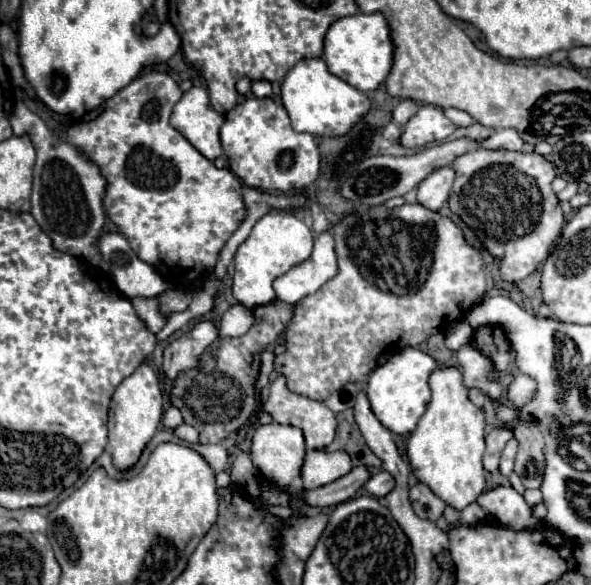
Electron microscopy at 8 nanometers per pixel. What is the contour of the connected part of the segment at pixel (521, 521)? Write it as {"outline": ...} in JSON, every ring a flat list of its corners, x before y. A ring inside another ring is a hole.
{"outline":[[499,485,483,493,477,503,489,517,501,519,501,525,511,529,535,529,535,525,539,525,523,495,519,495,511,485]]}

